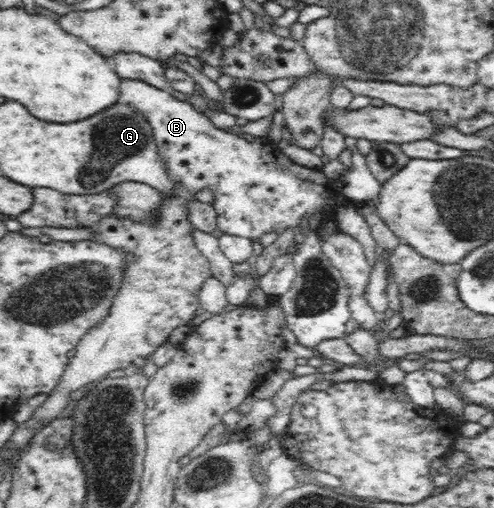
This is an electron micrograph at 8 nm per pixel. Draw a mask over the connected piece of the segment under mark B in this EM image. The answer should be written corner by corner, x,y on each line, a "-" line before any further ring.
121,78
119,102
131,104
149,122
159,158
174,181
180,181
191,193
208,189
214,195
212,206
216,211
216,224
223,234
259,240
267,233
281,234
286,229
298,233
299,224
305,217
317,211
334,210
336,207
351,207
353,200
340,190
340,182
329,182
321,169
297,165
287,155
281,153
278,144
267,137
260,140
241,138
241,135
217,128
206,114
199,113
187,101
179,100
158,87
138,79

